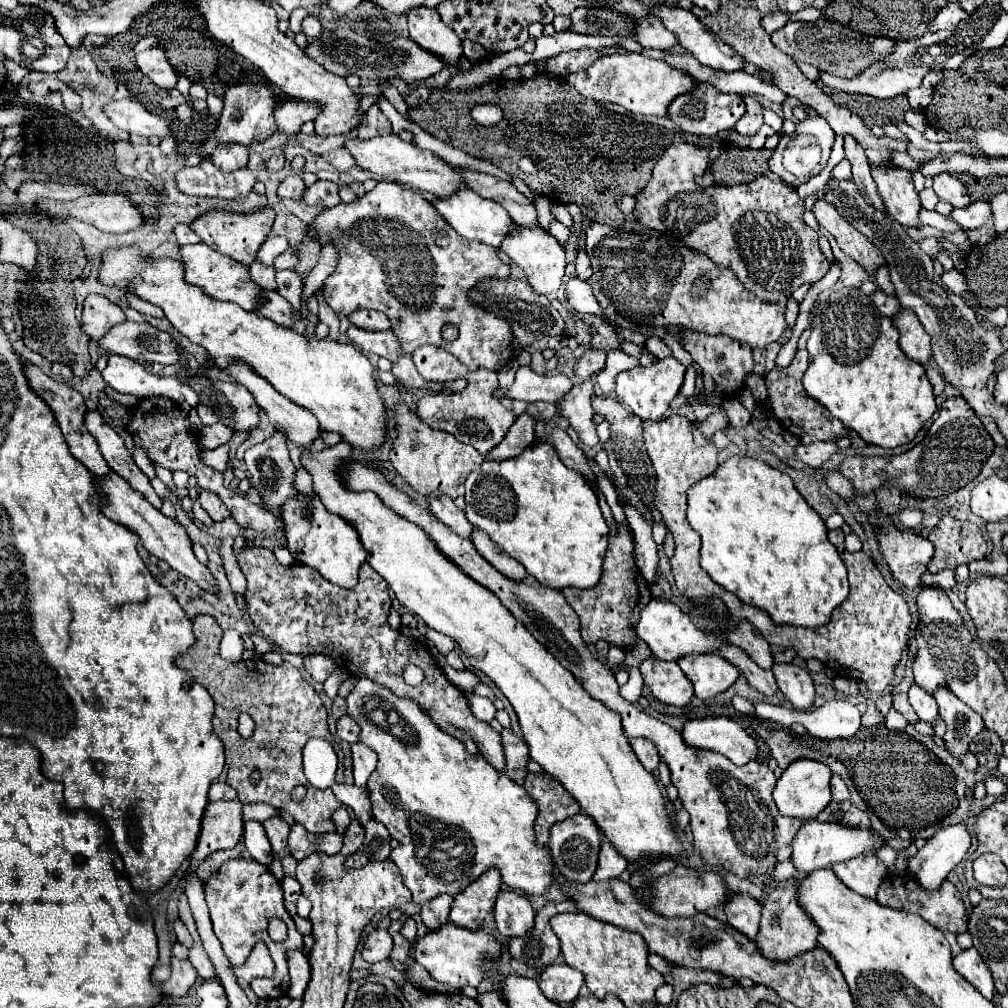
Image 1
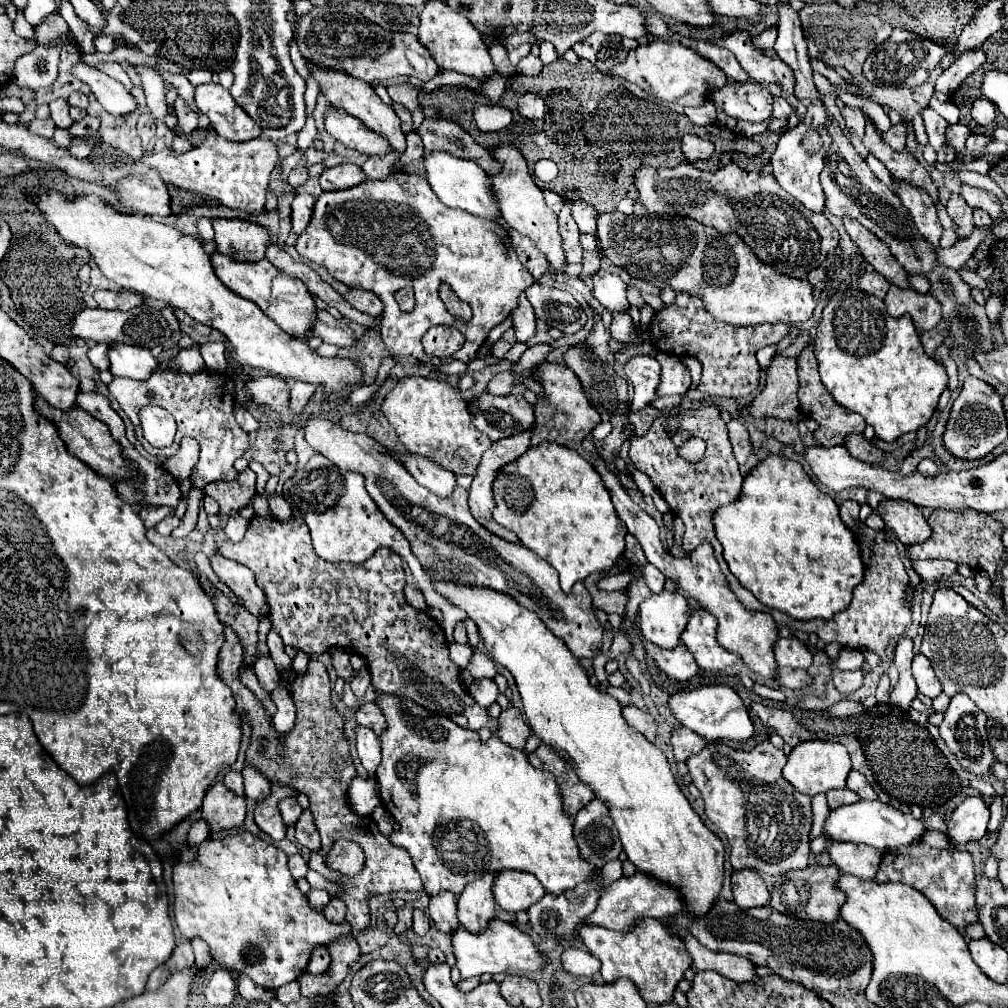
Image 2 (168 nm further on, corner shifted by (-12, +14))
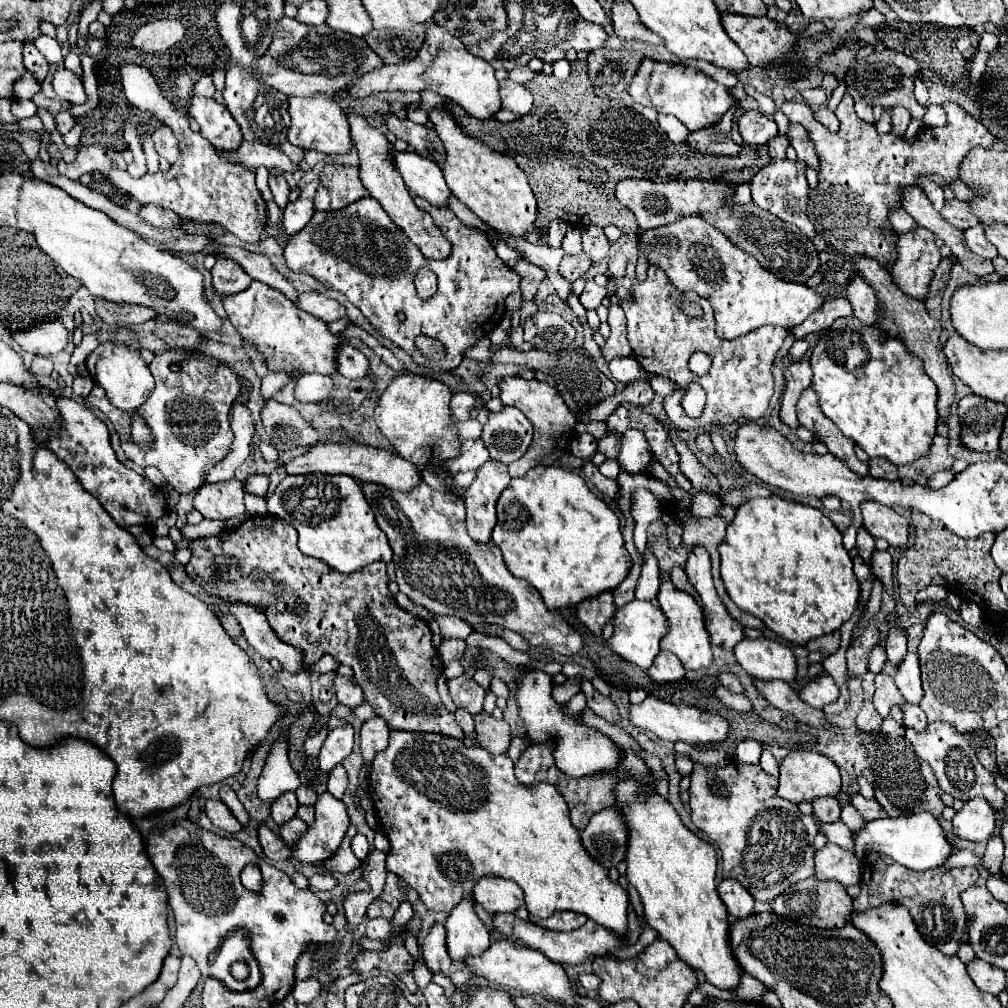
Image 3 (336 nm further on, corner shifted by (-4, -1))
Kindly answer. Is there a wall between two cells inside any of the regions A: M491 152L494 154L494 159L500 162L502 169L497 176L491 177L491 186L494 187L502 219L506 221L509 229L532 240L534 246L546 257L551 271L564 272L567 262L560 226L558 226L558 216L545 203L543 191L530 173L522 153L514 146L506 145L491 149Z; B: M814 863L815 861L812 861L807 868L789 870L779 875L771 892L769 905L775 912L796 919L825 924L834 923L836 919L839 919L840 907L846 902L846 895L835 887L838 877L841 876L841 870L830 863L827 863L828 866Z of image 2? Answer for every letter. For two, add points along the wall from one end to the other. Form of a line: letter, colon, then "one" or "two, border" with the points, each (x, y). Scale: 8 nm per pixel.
A: one
B: one

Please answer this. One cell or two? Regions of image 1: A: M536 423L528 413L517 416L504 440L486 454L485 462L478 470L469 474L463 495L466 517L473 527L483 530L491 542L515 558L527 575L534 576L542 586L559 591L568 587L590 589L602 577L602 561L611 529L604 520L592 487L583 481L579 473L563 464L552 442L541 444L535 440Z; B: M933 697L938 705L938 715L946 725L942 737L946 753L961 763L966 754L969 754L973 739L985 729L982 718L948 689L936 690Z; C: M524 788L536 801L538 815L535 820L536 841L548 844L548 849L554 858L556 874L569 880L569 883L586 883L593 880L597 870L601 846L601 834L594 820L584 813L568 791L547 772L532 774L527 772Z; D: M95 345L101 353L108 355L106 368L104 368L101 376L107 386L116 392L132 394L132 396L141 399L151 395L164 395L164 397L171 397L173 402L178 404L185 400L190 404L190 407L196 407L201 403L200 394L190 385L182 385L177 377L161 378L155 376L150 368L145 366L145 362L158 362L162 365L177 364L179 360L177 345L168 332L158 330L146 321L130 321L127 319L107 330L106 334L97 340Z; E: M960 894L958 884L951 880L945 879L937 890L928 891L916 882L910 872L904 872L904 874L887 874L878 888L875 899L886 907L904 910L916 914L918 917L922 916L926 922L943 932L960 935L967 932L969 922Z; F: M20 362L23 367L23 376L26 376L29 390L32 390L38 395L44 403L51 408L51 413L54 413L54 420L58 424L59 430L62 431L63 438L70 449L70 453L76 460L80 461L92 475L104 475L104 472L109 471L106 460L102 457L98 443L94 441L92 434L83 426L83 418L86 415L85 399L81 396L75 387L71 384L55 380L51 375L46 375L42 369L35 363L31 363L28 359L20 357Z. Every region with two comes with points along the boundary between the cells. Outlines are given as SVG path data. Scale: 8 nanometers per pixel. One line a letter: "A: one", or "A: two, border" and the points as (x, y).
A: two, border (535, 442), (531, 443), (515, 457), (502, 461), (485, 461)
B: one
C: two, border (580, 813), (575, 813), (555, 823), (549, 830), (548, 843)
D: two, border (108, 355), (115, 353), (129, 357), (144, 365)
E: one
F: one

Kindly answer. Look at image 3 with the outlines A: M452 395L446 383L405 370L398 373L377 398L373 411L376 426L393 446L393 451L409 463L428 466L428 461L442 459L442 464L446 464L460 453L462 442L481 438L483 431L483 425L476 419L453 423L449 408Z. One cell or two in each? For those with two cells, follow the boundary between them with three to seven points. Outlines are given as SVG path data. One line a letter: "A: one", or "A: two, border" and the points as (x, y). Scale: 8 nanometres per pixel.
A: one

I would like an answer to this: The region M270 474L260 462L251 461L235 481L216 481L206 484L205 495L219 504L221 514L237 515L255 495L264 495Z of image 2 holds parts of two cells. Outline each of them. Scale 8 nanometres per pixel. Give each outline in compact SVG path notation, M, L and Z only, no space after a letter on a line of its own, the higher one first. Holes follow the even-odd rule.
M251 461L249 463L248 468L252 470L252 472L256 473L256 494L257 495L264 495L265 494L265 487L270 478L270 474L260 462Z
M246 468L239 473L237 480L209 482L203 491L219 504L221 514L237 515L240 509L247 506L250 499L255 497L256 477L255 472Z

